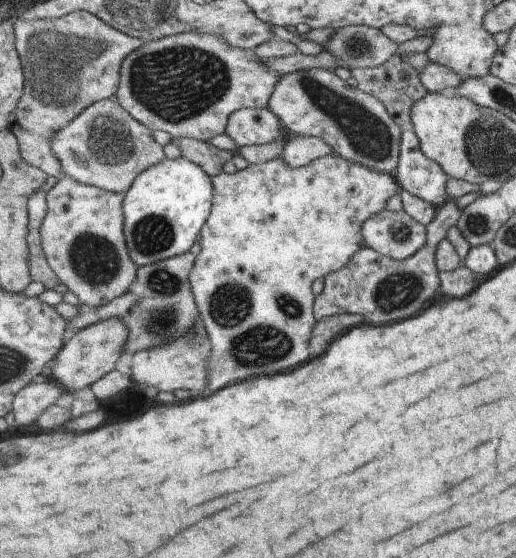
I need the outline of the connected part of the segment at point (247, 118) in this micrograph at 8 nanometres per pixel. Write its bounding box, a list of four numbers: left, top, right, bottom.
[223,108,285,148]

